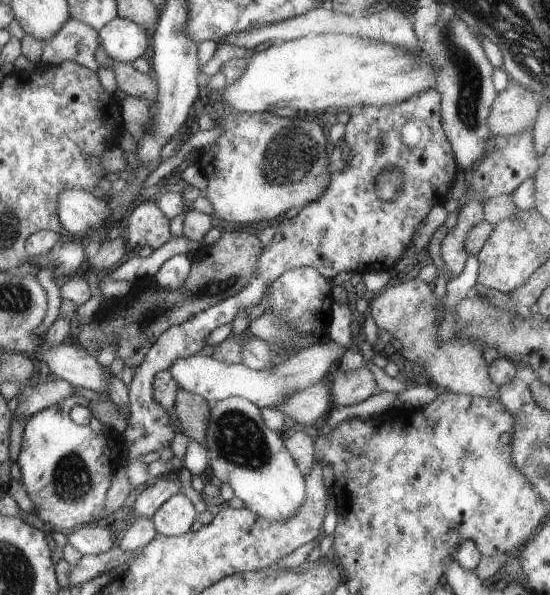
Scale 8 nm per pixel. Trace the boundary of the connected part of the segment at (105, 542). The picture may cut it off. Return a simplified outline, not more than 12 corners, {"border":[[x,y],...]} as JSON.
{"border":[[86,524],[67,536],[83,554],[118,547],[105,524]]}

